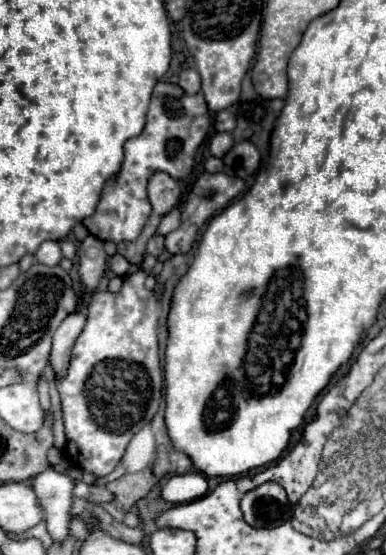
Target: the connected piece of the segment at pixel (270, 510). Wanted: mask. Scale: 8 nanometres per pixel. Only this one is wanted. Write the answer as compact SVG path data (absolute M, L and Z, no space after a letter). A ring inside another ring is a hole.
M266 482L254 490L250 490L242 498L242 512L244 520L258 528L258 526L278 526L292 516L292 504L286 498L286 492L276 482ZM260 494L276 494L274 498L262 498Z

